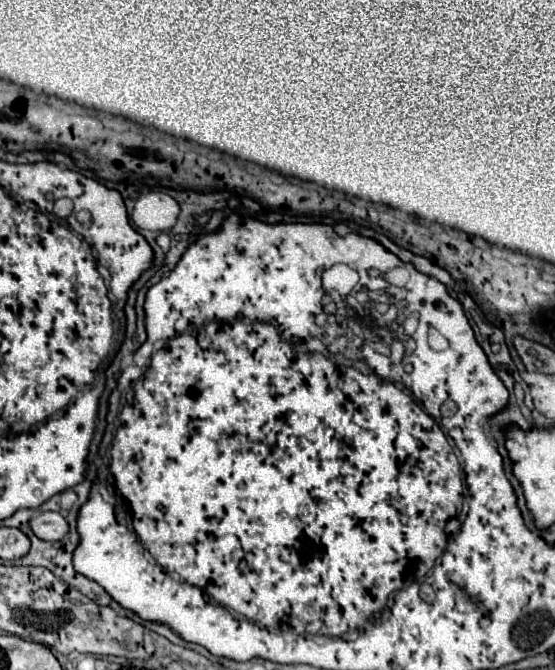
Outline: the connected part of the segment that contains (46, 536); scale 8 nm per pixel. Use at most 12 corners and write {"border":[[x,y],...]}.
{"border":[[54,511],[34,515],[30,527],[44,541],[60,541],[68,521]]}

